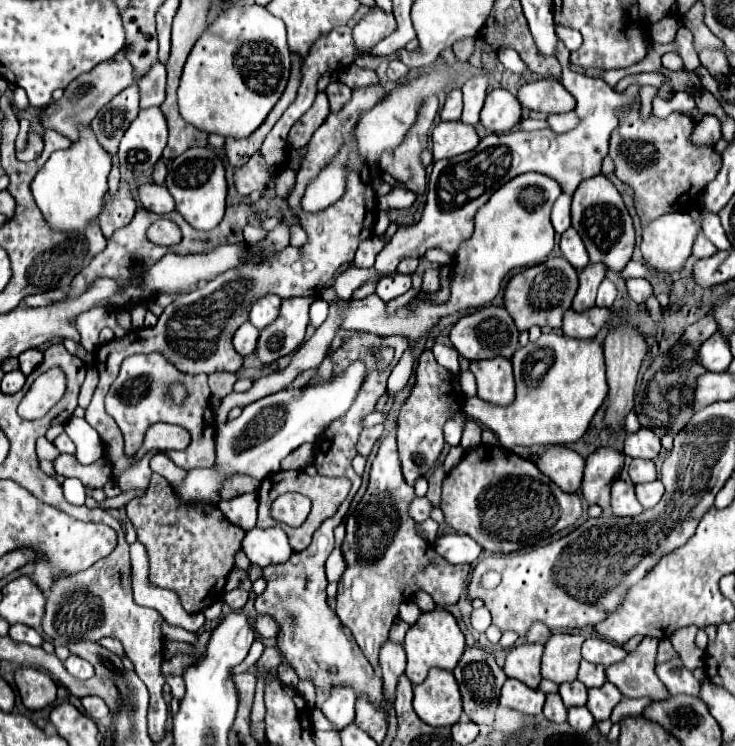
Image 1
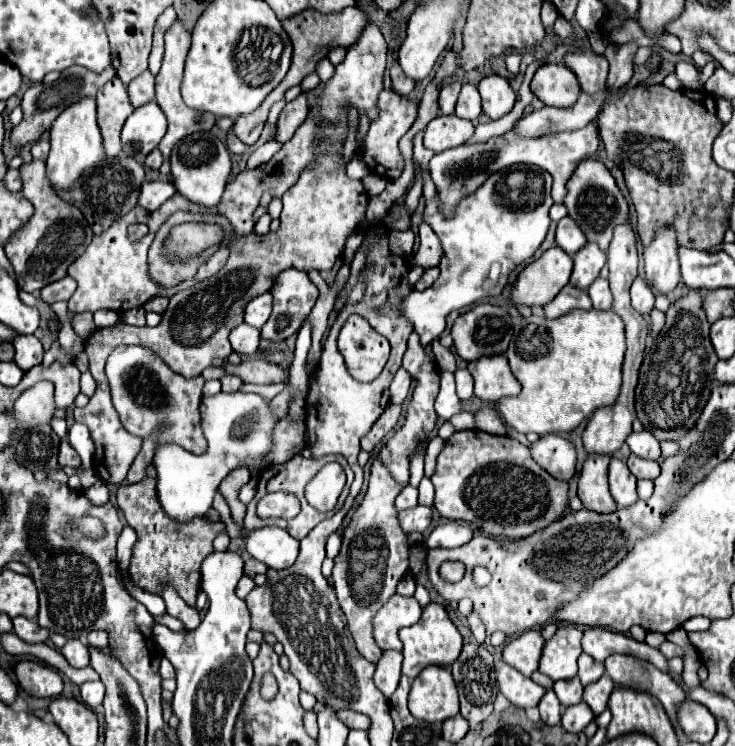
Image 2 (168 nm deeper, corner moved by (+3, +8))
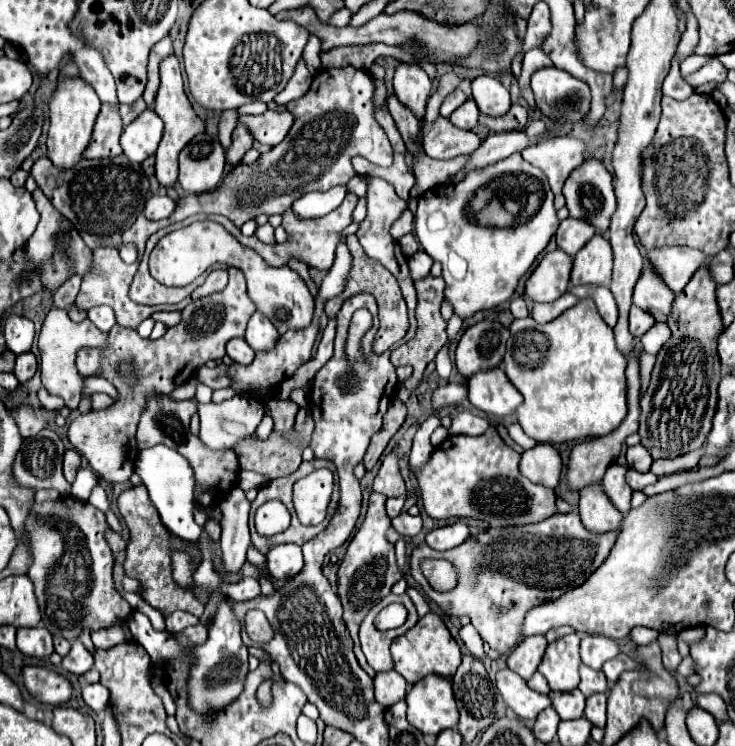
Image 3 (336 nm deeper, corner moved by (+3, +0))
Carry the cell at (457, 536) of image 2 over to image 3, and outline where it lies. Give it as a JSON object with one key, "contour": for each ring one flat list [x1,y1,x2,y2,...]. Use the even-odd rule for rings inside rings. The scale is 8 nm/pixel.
{"contour":[[458,521,458,523,430,531,426,535,426,543,436,551,446,551,446,549,452,549,452,547,458,547,460,543,464,543,468,539,468,535,470,535,468,527,462,521]]}

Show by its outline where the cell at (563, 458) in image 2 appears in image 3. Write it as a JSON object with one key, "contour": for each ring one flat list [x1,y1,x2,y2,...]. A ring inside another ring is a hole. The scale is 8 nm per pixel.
{"contour":[[536,445,522,453,520,471,530,481,556,489,562,475,562,457,552,445]]}

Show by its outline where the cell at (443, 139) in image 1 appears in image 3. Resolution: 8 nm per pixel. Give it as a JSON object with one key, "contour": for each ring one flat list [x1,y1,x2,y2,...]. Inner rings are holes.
{"contour":[[444,117,424,127,424,151,432,159,452,159,462,153,474,153,480,143,482,139,474,131,458,129]]}

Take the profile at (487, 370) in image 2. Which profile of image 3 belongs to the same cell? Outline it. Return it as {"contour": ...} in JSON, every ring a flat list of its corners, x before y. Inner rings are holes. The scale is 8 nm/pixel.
{"contour":[[502,367,492,371,480,371,468,379,470,403,486,415,512,415,522,403,522,395,512,387]]}

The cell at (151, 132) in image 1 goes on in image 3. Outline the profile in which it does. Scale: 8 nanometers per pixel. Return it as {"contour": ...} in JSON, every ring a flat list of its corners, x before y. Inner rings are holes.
{"contour":[[146,109,144,113,140,113,122,133,120,143,122,143,124,155,136,163,142,163,146,157,154,155,162,139,162,127,164,123,152,109]]}

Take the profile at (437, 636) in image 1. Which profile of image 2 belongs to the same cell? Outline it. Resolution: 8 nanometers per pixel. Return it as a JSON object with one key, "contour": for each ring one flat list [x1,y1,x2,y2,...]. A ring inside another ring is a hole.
{"contour":[[428,603,422,609,422,617,416,625,404,627,398,631,400,641,404,643,404,661,402,661,402,673,410,679,418,677,418,673,428,667,428,665,440,665,440,667,450,667,460,651,462,651,462,635,454,627,454,623,448,619,448,613,442,605,438,603]]}

